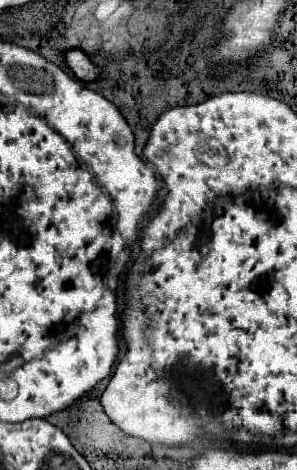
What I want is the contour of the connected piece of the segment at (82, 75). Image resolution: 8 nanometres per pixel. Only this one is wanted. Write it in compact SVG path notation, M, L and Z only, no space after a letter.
M68 50L64 54L64 60L66 60L66 66L76 74L76 78L80 78L84 82L92 82L98 78L96 66L80 50Z

